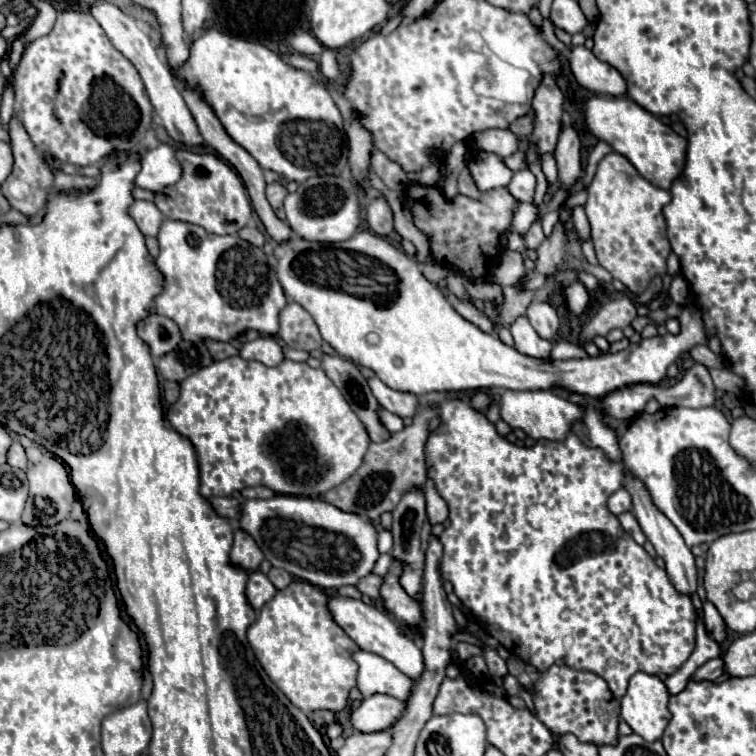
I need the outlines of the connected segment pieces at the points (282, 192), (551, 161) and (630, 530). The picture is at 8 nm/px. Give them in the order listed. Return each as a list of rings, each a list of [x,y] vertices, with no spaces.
[[[273,182],[267,186],[267,200],[269,204],[275,208],[275,214],[283,220],[285,218],[285,212],[283,212],[283,200],[287,196],[287,188],[279,182]]]
[[[544,154],[541,159],[541,167],[547,176],[547,182],[556,184],[558,182],[558,171],[555,158],[551,154]]]
[[[623,512],[621,516],[619,516],[619,522],[621,522],[621,526],[623,526],[623,530],[637,542],[637,544],[645,544],[645,534],[643,534],[643,530],[641,530],[641,526],[637,524],[637,520],[635,520],[635,516],[631,514],[631,512]]]

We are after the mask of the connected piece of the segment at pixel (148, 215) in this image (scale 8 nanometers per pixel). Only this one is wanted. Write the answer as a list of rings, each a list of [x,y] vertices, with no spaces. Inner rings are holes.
[[[135,200],[129,206],[129,216],[135,220],[143,236],[157,236],[157,228],[163,222],[163,214],[149,200]]]

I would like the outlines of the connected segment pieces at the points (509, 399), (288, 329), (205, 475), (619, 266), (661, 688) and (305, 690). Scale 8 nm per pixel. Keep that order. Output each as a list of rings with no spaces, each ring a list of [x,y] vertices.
[[[503,390],[499,412],[501,420],[505,420],[511,428],[519,428],[535,440],[563,440],[571,430],[571,420],[579,416],[579,408],[575,408],[575,404],[567,404],[567,398],[555,396],[551,390]]]
[[[293,300],[281,312],[279,336],[287,346],[297,350],[307,350],[307,352],[321,348],[321,342],[323,342],[311,314]]]
[[[241,356],[211,362],[181,382],[179,400],[167,408],[165,418],[173,430],[195,446],[201,478],[199,494],[203,498],[231,496],[247,486],[267,486],[277,494],[319,498],[359,468],[369,446],[363,424],[359,424],[359,418],[351,412],[329,376],[321,368],[293,360],[283,360],[273,368],[243,360]]]
[[[609,152],[599,162],[595,178],[587,190],[585,212],[591,224],[597,260],[633,294],[641,294],[655,274],[665,274],[667,270],[665,260],[671,252],[671,246],[661,208],[669,200],[671,194],[667,190],[655,188],[641,178],[631,162],[617,152]]]
[[[637,672],[631,676],[629,690],[621,698],[621,718],[635,734],[643,736],[647,742],[655,742],[663,736],[671,718],[667,708],[669,696],[671,694],[659,676]]]
[[[295,580],[285,590],[279,590],[273,600],[259,610],[257,620],[247,630],[247,640],[273,684],[303,712],[339,712],[347,706],[349,690],[357,680],[357,664],[351,660],[351,652],[355,652],[359,646],[331,620],[331,616],[327,616],[327,596],[317,586]]]

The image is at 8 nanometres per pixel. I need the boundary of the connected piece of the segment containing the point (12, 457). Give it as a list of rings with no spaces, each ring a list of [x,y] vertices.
[[[15,442],[13,448],[9,450],[9,464],[15,466],[15,468],[21,468],[25,470],[27,468],[27,458],[25,458],[25,450]]]

